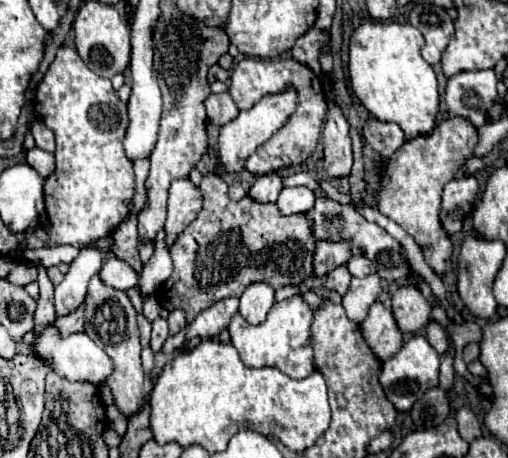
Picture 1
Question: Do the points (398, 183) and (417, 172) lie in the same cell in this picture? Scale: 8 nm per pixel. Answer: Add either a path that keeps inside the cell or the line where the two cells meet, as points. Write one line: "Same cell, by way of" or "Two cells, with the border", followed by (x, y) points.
Same cell, by way of (404, 183)

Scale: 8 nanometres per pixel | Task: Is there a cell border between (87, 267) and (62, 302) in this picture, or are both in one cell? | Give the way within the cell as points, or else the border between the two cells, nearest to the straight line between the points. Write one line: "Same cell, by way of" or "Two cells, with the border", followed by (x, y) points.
Same cell, by way of (68, 284)

